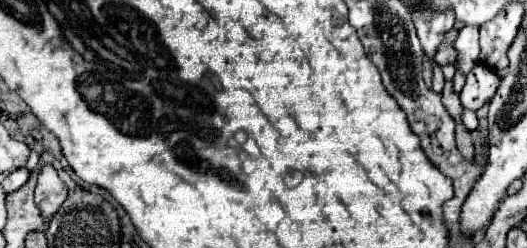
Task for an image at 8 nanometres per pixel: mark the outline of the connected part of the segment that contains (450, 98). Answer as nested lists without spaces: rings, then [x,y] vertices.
[[[446,83],[446,85],[444,85],[444,91],[442,91],[442,103],[444,103],[444,107],[448,109],[448,113],[450,113],[456,121],[460,121],[462,105],[460,105],[458,95],[456,95],[454,89],[452,89],[452,83]]]

